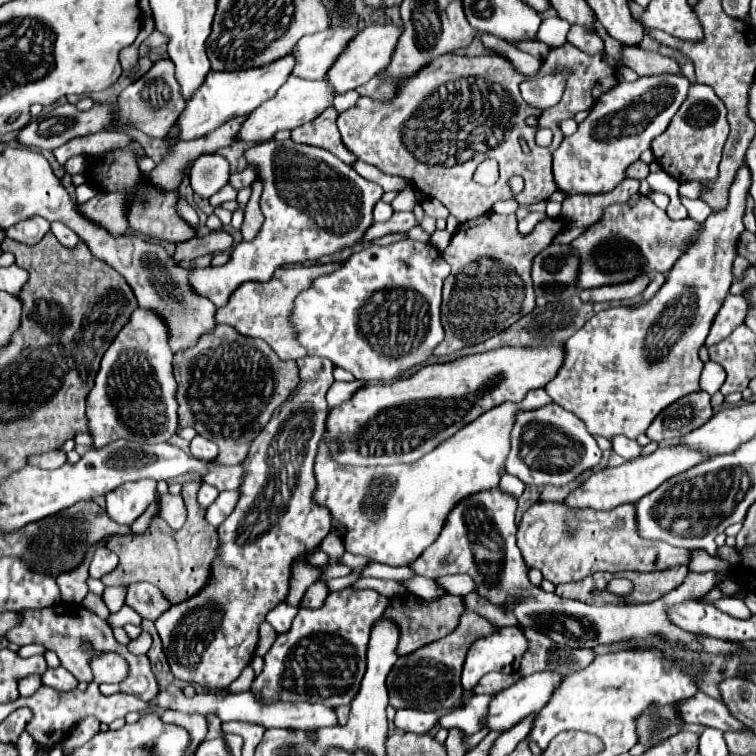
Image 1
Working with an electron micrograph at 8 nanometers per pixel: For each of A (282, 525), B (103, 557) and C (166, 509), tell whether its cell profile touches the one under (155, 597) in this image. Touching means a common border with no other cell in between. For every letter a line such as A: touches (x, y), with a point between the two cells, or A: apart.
A: touches (164, 611)
B: apart
C: apart

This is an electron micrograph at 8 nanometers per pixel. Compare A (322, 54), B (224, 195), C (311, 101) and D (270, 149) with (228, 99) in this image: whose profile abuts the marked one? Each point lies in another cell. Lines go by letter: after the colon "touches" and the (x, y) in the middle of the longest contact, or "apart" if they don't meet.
A: touches (293, 64)
B: apart
C: touches (267, 99)
D: apart

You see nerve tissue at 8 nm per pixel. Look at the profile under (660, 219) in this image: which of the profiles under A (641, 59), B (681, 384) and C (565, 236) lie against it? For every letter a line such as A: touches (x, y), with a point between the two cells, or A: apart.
A: apart
B: touches (688, 249)
C: touches (577, 236)

